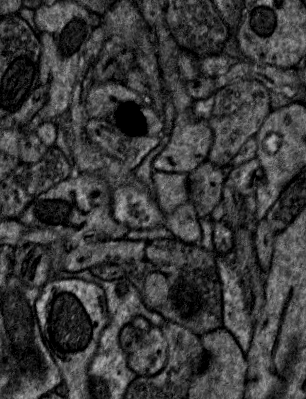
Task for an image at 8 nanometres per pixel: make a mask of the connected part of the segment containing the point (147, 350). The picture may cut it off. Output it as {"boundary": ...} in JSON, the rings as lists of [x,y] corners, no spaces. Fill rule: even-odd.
{"boundary":[[[151,325],[137,349],[128,354],[128,366],[138,376],[153,376],[164,368],[167,357],[167,342],[161,328]]]}

